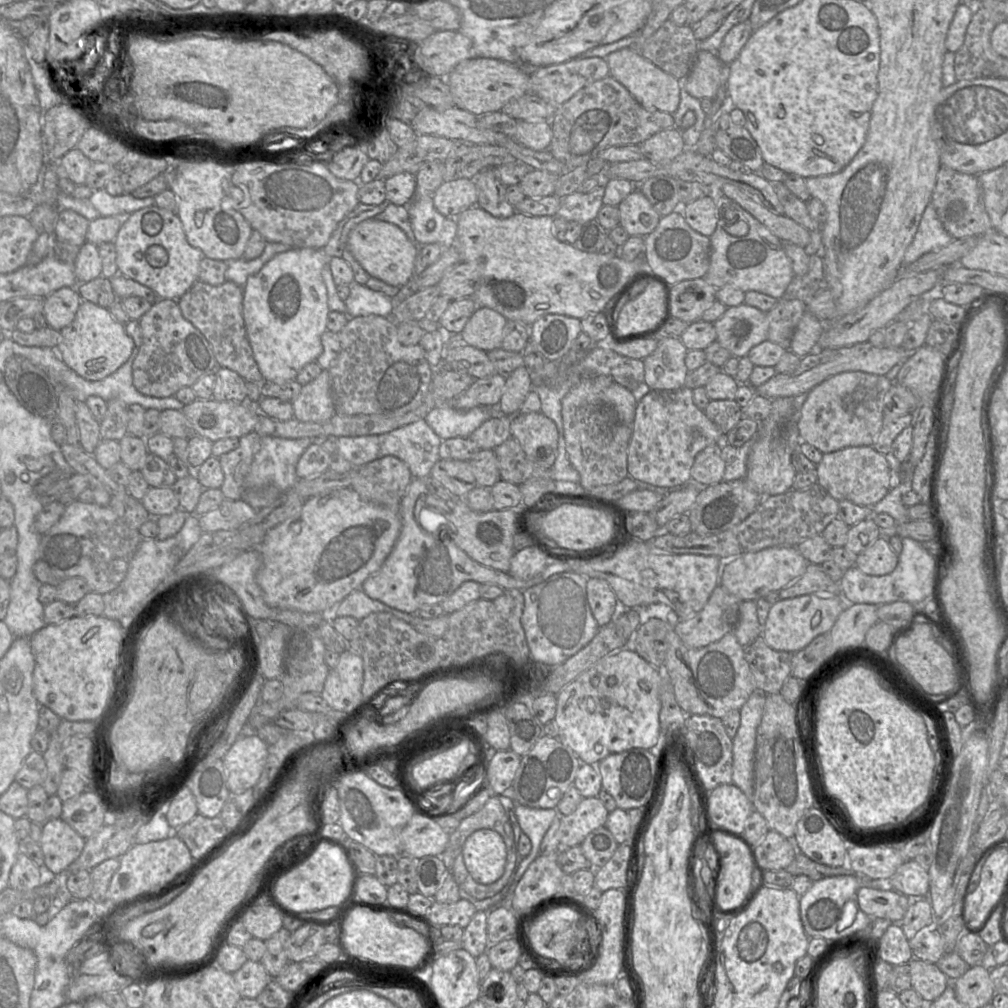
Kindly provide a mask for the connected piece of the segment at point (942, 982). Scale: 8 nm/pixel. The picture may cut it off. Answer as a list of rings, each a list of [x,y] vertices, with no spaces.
[[[913,958],[909,963],[911,985],[925,1001],[937,1000],[949,985],[948,977],[936,966],[920,959]]]

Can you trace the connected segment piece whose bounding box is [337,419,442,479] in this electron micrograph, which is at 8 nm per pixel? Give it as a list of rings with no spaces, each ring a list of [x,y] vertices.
[[[419,419],[379,435],[337,437],[337,448],[340,455],[352,463],[353,468],[358,468],[379,458],[391,455],[407,464],[413,479],[426,479],[430,476],[434,464],[440,460],[439,447],[441,442],[442,440],[425,419]]]

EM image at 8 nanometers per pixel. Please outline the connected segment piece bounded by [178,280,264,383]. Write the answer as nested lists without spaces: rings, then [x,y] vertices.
[[[197,280],[179,299],[182,315],[212,346],[218,367],[238,373],[246,382],[262,383],[263,376],[255,361],[243,318],[243,288],[232,281],[212,286]]]

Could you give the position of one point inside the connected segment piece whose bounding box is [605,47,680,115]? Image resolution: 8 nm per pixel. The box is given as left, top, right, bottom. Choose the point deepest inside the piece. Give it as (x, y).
(654, 89)

